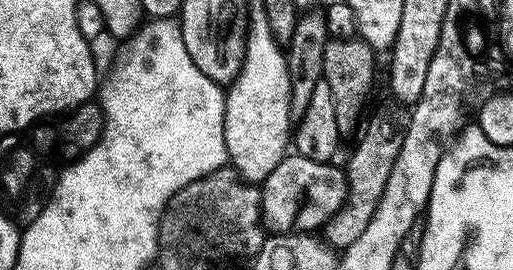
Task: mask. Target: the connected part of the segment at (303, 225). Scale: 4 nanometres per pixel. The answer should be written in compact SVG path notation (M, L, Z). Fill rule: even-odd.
M299 154L285 156L262 181L260 208L263 223L276 234L291 230L312 234L322 224L327 225L340 213L348 198L345 169L335 168L334 165L332 162L323 164Z

